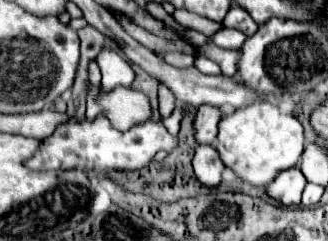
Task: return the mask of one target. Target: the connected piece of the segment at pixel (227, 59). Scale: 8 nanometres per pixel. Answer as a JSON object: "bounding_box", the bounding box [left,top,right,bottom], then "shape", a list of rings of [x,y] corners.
{"bounding_box":[197,44,241,76],"shape":[[[205,44],[205,46],[197,46],[197,54],[215,60],[221,66],[223,74],[229,74],[229,76],[239,74],[239,70],[237,70],[237,62],[241,56],[239,50],[225,50],[225,48],[219,48],[215,44]]]}

